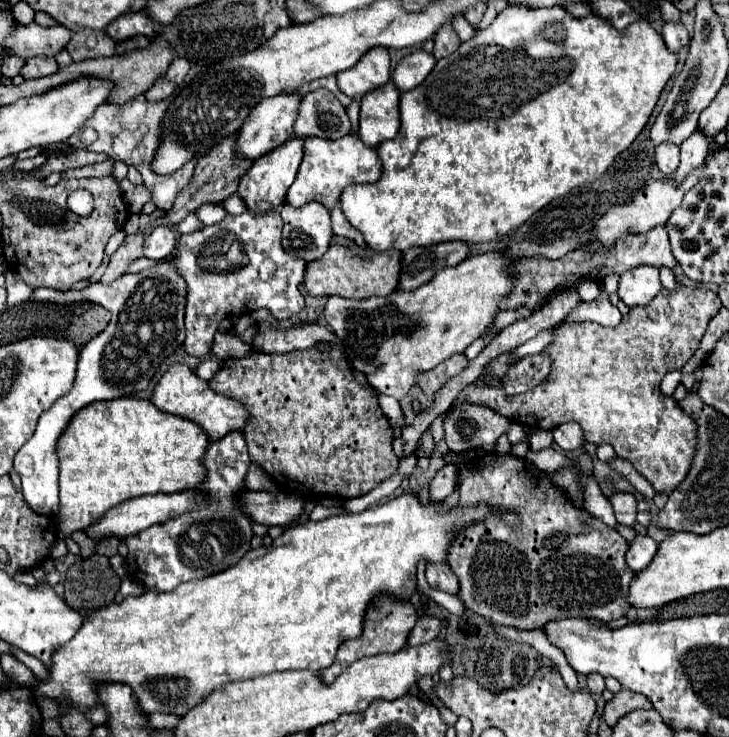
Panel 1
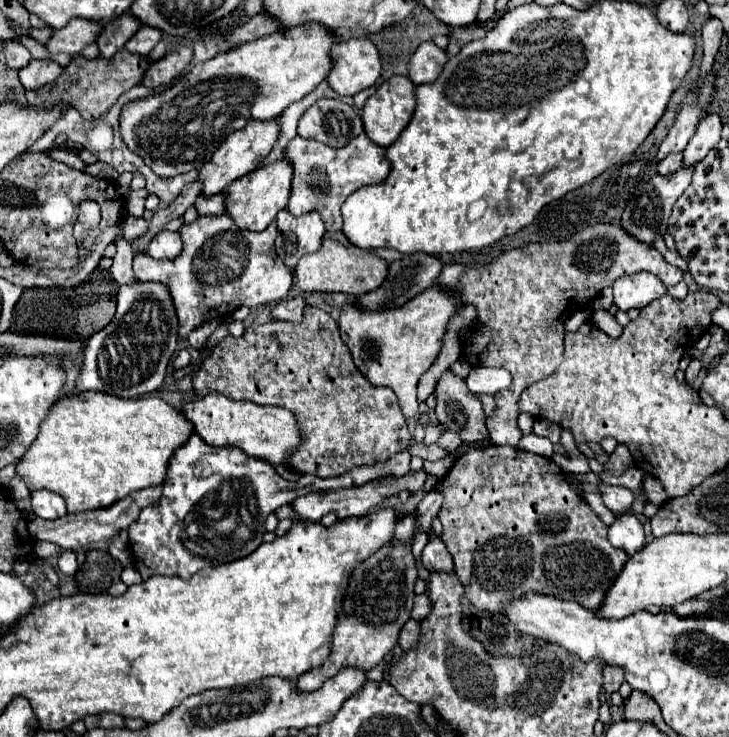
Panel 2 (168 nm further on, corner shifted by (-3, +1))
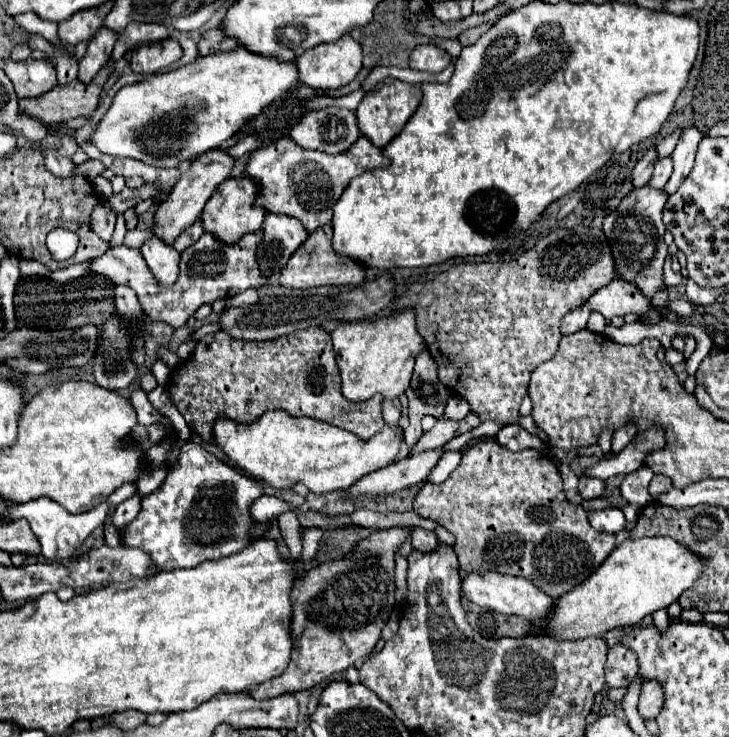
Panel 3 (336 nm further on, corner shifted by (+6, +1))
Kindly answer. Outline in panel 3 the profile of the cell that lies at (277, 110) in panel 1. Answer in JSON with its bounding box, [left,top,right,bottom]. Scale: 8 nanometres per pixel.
[155,150,235,244]

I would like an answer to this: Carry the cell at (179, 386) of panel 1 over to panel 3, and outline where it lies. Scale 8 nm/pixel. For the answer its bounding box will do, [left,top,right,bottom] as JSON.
[211,410,401,494]

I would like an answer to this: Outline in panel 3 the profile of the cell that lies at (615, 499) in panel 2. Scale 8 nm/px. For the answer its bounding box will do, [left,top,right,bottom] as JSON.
[579,478,605,500]

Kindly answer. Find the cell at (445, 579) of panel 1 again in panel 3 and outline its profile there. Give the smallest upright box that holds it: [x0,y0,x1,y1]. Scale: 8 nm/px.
[411,528,437,554]

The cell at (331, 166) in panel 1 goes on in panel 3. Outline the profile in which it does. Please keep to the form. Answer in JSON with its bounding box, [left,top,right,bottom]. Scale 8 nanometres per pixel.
[247,136,389,232]

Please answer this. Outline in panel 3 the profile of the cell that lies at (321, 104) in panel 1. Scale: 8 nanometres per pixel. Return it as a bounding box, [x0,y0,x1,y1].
[291,108,359,154]

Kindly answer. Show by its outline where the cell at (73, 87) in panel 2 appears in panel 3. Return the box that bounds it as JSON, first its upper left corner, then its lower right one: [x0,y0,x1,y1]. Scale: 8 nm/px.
[19,60,115,126]

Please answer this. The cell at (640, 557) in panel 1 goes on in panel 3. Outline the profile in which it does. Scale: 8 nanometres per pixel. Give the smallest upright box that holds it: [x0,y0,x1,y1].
[589,508,627,534]

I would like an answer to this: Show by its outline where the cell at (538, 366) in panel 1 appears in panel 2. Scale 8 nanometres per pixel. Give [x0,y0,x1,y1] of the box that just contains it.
[456,224,682,446]

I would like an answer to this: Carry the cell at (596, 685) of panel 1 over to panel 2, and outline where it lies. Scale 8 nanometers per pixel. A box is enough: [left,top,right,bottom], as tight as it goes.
[602,666,624,694]

